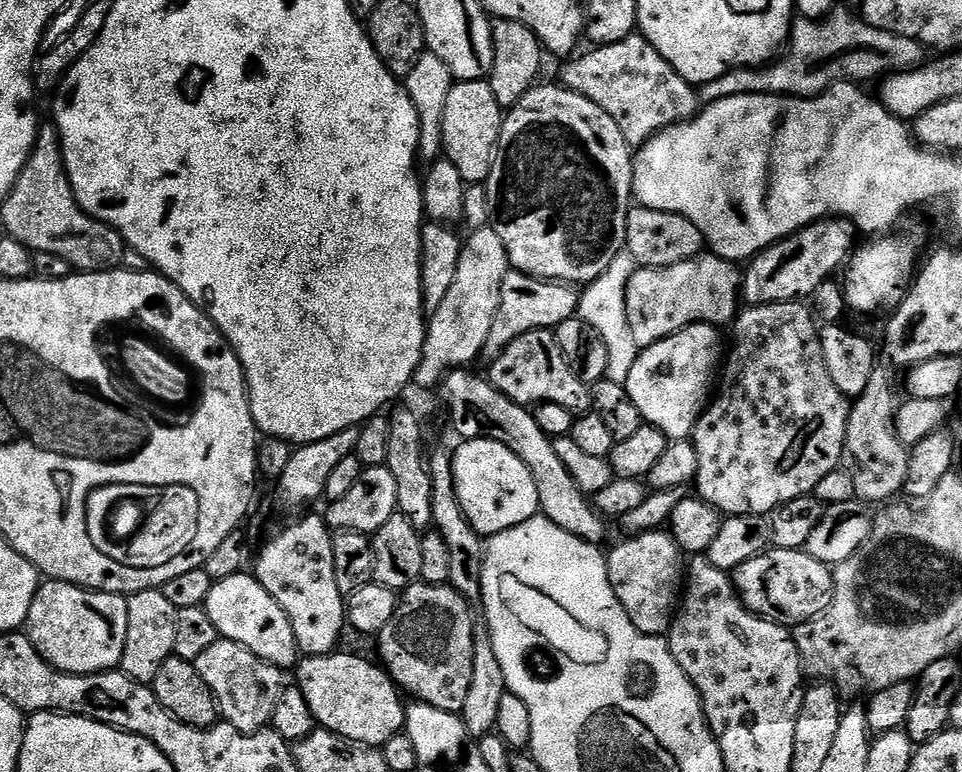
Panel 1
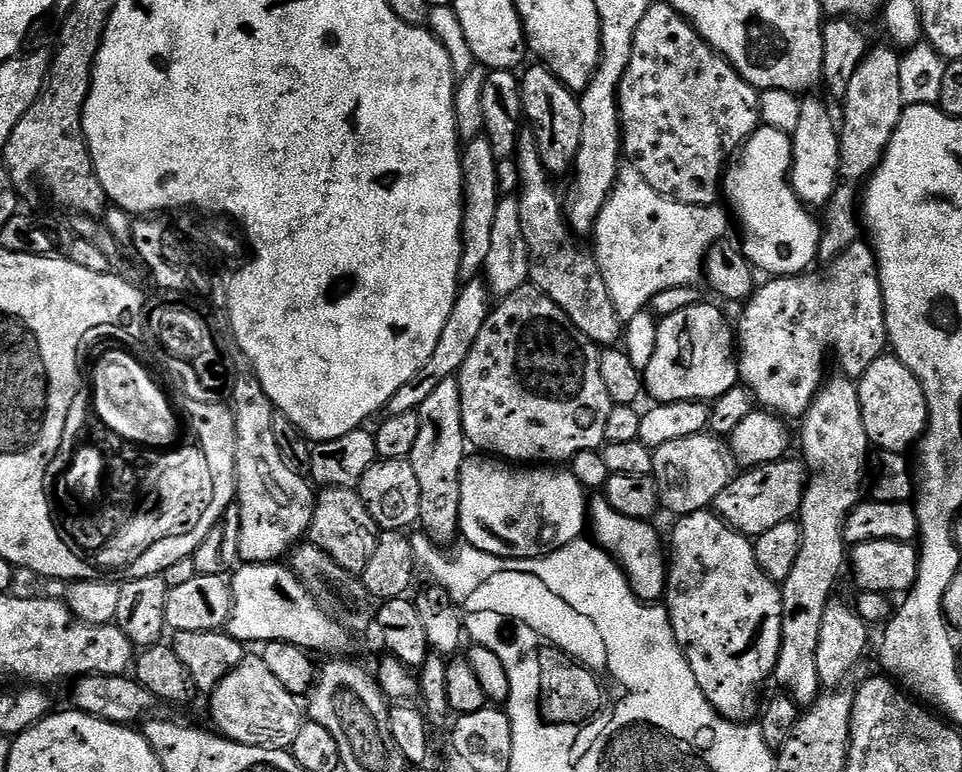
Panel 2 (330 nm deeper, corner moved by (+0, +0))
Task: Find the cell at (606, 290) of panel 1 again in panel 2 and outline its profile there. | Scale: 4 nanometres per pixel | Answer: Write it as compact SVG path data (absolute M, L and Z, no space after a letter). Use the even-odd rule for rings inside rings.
M621 167L594 229L594 255L620 321L645 311L662 290L689 286L696 282L692 280L701 279L709 250L728 235L728 216L720 206L703 208L674 202L658 194L638 170Z

